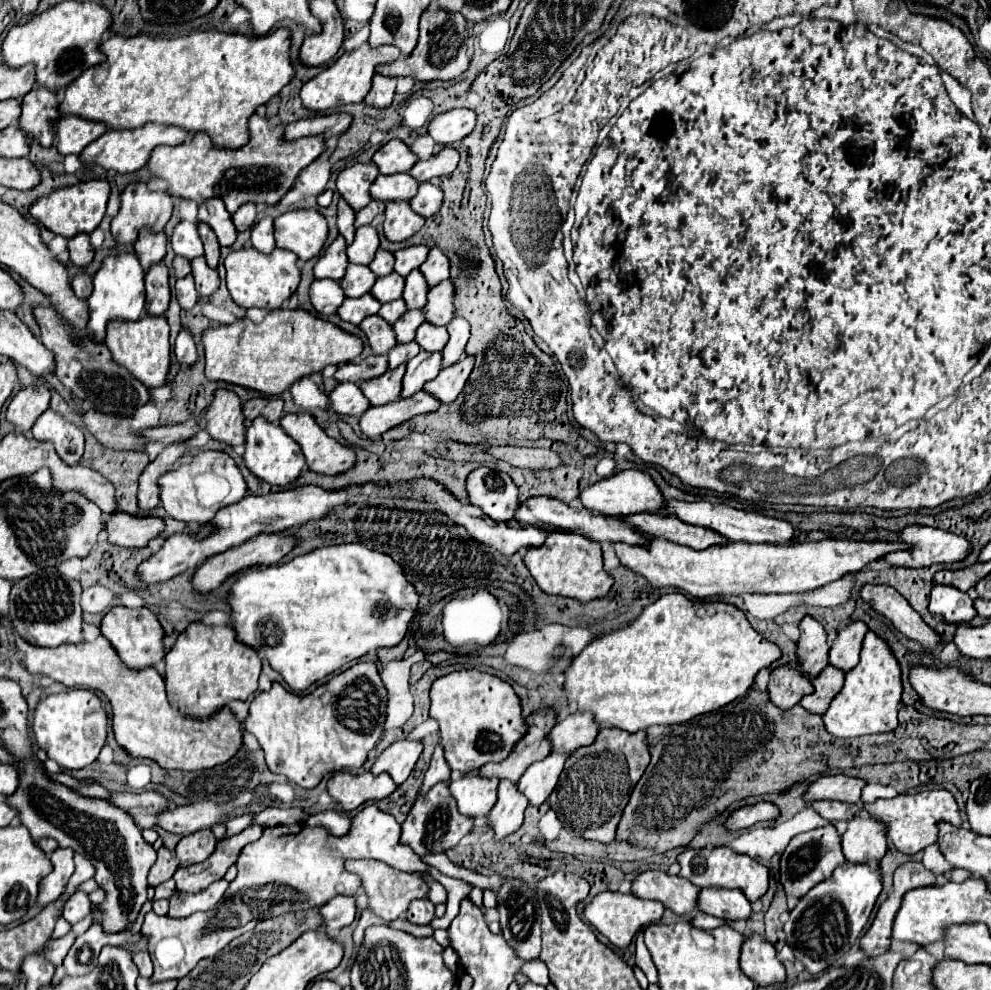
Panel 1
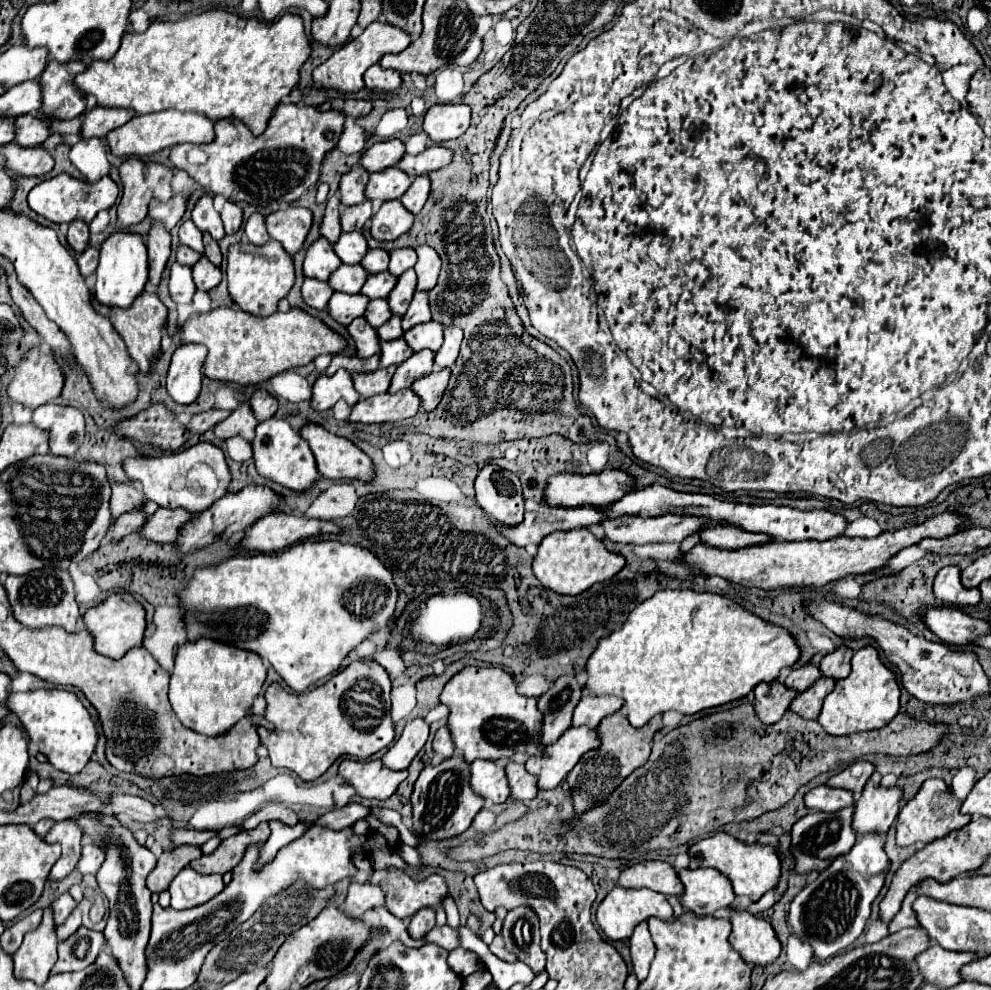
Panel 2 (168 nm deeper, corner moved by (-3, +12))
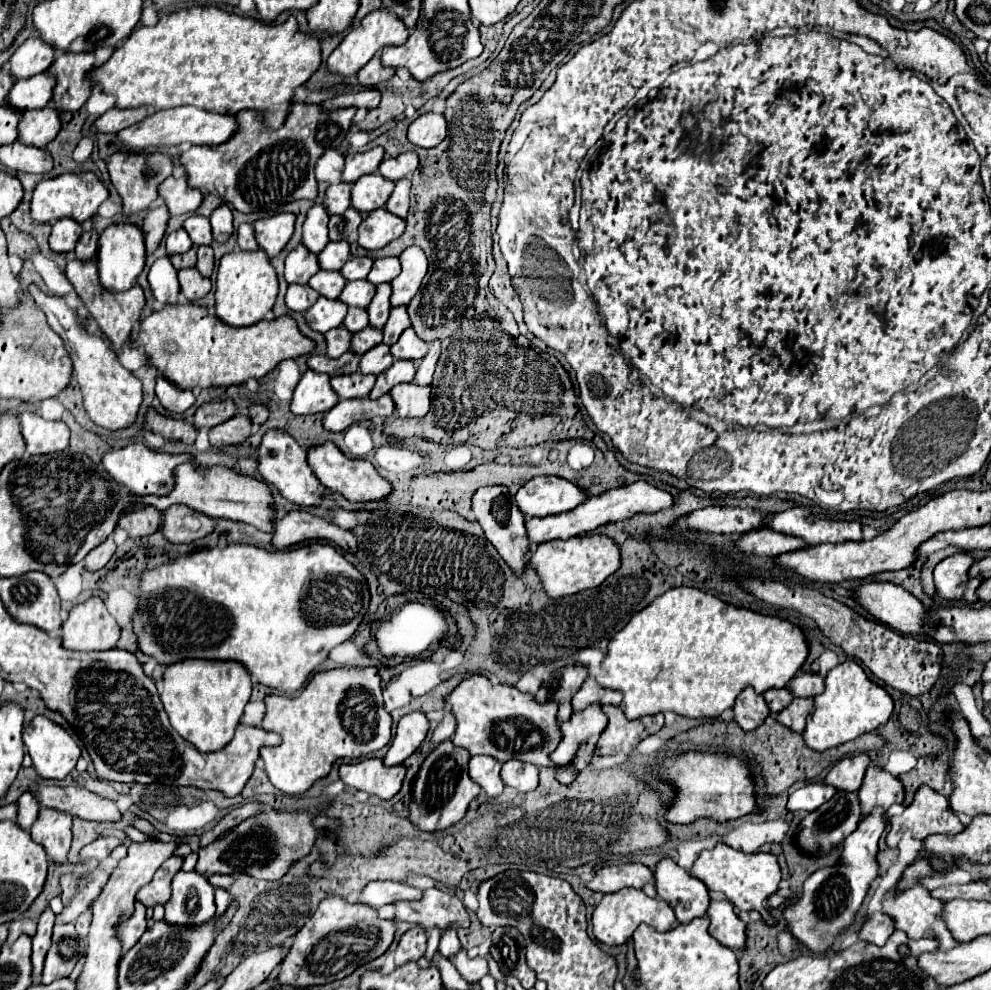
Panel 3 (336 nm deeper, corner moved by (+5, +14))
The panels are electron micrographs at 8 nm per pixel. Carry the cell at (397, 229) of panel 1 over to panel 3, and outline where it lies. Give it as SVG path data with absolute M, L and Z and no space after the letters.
M378 208L372 210L358 228L358 244L366 250L384 248L388 242L396 240L406 228L406 222L392 212Z

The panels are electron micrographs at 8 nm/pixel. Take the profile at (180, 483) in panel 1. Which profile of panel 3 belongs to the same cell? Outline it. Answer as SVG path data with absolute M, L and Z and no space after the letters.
M128 444L126 448L112 450L112 452L104 454L104 458L102 458L102 464L110 472L110 476L120 486L128 488L132 494L138 494L138 496L150 496L150 494L166 496L166 494L170 494L172 488L174 488L174 470L176 470L178 464L184 464L184 462L196 464L192 454L156 452L156 450L150 450L144 444Z

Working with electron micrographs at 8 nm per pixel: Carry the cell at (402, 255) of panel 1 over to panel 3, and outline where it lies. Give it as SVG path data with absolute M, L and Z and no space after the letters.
M390 256L390 258L380 258L374 262L368 274L368 280L378 286L382 282L392 282L398 274L400 274L400 260L396 256Z

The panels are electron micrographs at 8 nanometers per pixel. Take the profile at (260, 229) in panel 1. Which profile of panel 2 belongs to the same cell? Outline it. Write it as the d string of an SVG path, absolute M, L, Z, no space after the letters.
M252 214L244 226L244 232L246 232L246 238L256 246L264 246L270 240L262 214Z

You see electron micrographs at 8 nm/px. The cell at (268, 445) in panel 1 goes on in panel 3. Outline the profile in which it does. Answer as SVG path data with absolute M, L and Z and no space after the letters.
M268 430L262 436L262 442L258 446L258 472L268 484L276 486L288 502L294 502L298 506L318 506L320 494L326 492L322 490L324 486L308 466L304 448L284 430Z

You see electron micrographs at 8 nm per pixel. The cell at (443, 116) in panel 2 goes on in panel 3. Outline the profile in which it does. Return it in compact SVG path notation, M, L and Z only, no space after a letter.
M438 112L420 114L408 128L408 140L420 148L434 148L438 146L448 134L446 118Z

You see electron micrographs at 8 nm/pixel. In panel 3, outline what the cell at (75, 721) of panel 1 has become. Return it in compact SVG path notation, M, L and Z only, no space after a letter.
M36 714L24 730L24 746L42 778L66 778L80 758L80 746L54 720Z

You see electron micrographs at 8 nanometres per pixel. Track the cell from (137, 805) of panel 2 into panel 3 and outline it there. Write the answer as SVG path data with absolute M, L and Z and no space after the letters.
M34 784L32 792L40 800L42 808L56 808L60 812L76 814L86 820L98 822L118 822L122 820L122 812L114 800L102 798L86 788L60 788L52 784Z

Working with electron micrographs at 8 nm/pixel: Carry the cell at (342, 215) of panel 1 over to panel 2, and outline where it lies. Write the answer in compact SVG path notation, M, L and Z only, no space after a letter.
M334 194L328 204L326 204L326 214L322 218L322 224L320 224L320 236L326 238L330 244L336 244L336 240L340 238L342 230L340 230L340 198Z

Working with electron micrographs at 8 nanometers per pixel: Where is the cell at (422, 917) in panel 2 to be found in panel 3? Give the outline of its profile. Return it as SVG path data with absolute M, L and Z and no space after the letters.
M414 926L402 934L396 946L396 966L402 966L408 960L418 960L426 952L426 930Z

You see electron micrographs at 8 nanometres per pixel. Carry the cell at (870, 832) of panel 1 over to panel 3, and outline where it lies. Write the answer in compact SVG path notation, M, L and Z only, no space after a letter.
M870 766L858 790L858 800L862 806L862 816L868 816L874 808L888 810L892 804L900 804L904 800L904 786L886 770Z

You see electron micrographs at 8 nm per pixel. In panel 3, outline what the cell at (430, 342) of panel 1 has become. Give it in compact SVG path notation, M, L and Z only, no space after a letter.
M406 328L402 332L402 336L398 338L398 342L392 344L390 350L392 350L394 358L418 360L418 358L422 358L428 352L428 344L422 338L418 338L418 334L412 328Z

